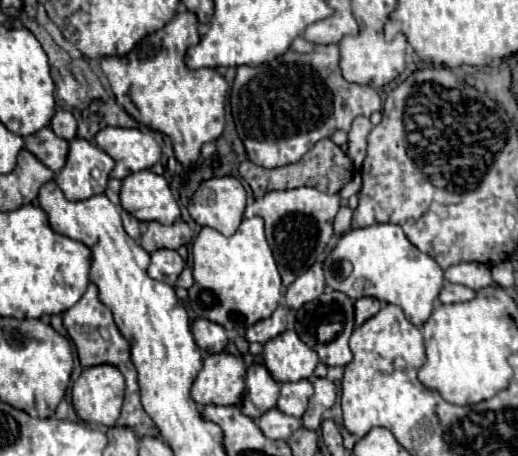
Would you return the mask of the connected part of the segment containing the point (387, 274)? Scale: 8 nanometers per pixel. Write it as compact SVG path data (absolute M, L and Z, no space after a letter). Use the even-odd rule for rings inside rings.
M374 224L342 234L336 246L324 258L324 278L328 288L344 292L352 300L372 296L380 302L400 306L404 310L404 316L416 326L426 322L444 284L442 268L428 254L422 254L414 246L398 224ZM344 260L348 260L354 270L348 278L342 280Z

